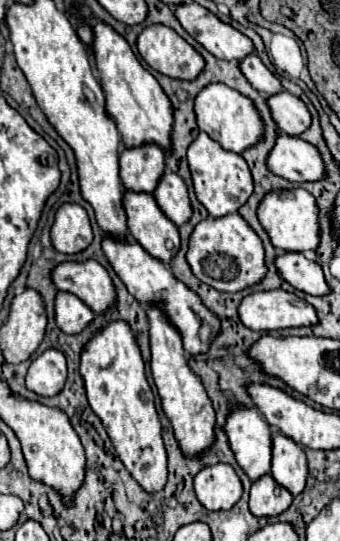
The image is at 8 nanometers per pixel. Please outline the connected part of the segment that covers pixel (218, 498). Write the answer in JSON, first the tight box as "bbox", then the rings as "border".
{"bbox":[193,463,243,511],"border":[[[215,463],[203,467],[195,479],[193,487],[201,505],[209,511],[231,509],[243,493],[241,481],[229,463]]]}

